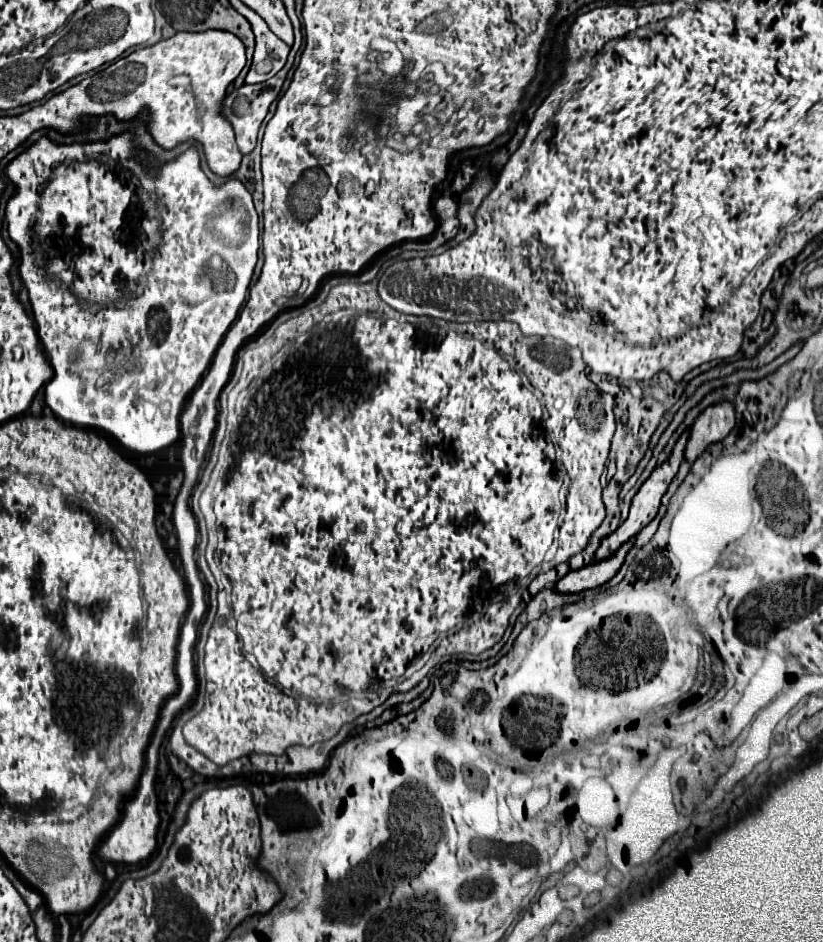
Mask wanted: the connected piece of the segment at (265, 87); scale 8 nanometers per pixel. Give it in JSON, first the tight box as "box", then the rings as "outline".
{"box":[225,63,289,153],"outline":[[[289,63],[271,79],[257,85],[243,85],[241,89],[229,93],[225,101],[225,117],[231,121],[241,153],[251,153],[257,141],[259,127],[269,111],[271,101],[281,91],[281,85],[287,77]]]}

